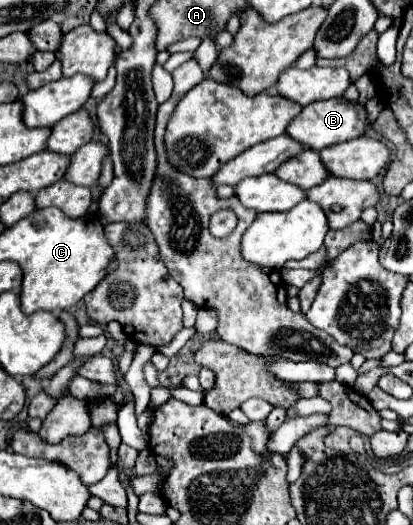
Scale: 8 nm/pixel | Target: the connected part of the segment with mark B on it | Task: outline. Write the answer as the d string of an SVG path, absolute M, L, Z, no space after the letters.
M328 98L328 100L312 102L312 106L304 106L302 112L288 124L286 134L302 144L308 144L312 150L322 150L332 144L362 136L366 132L366 120L368 120L368 112L364 104L350 102L346 98Z

